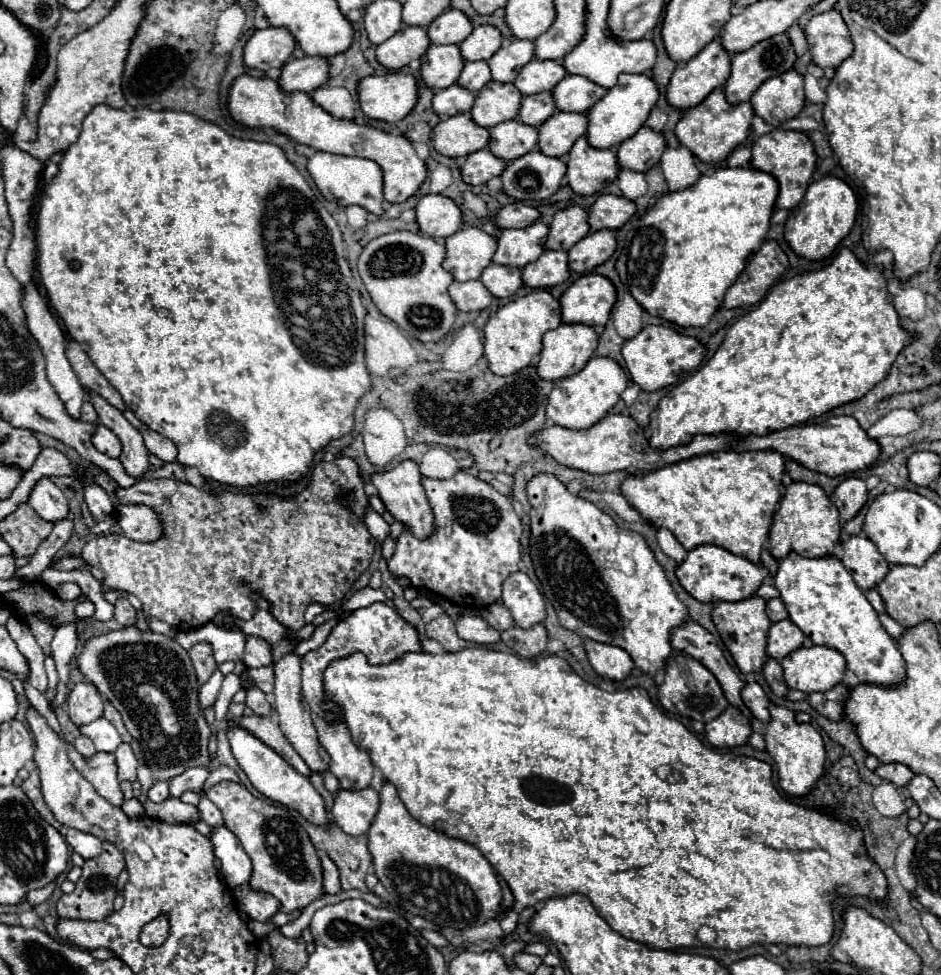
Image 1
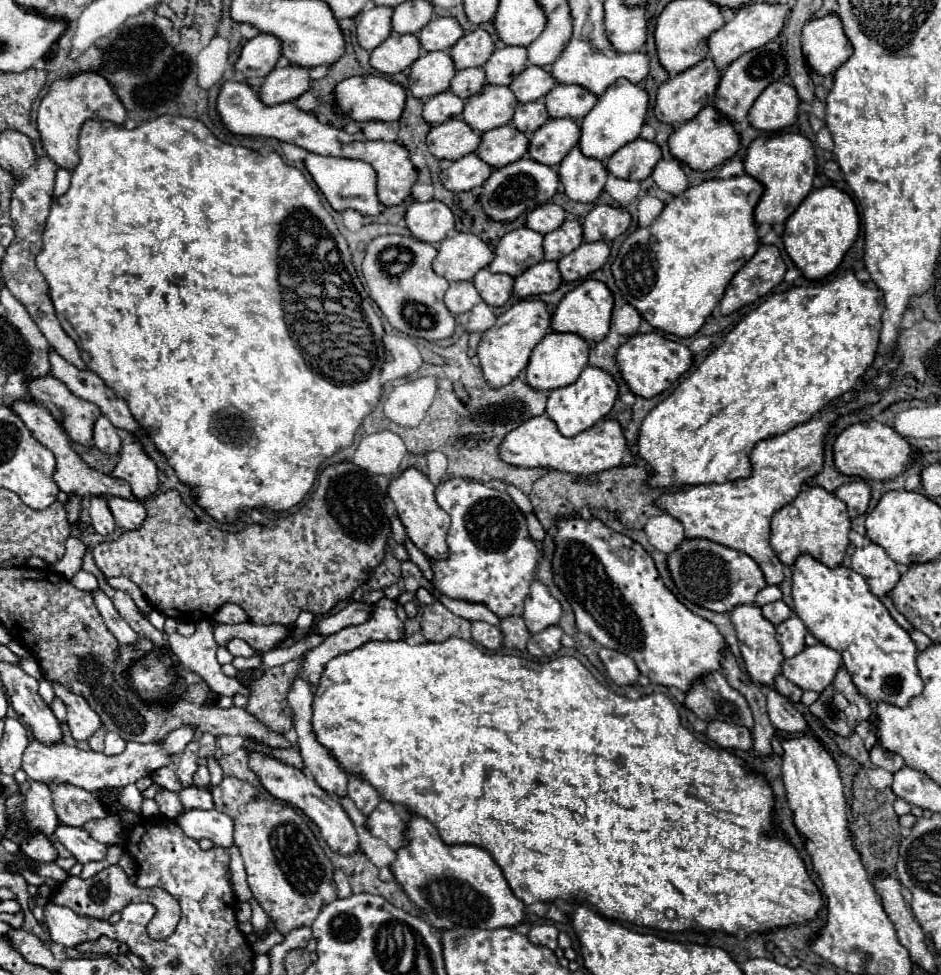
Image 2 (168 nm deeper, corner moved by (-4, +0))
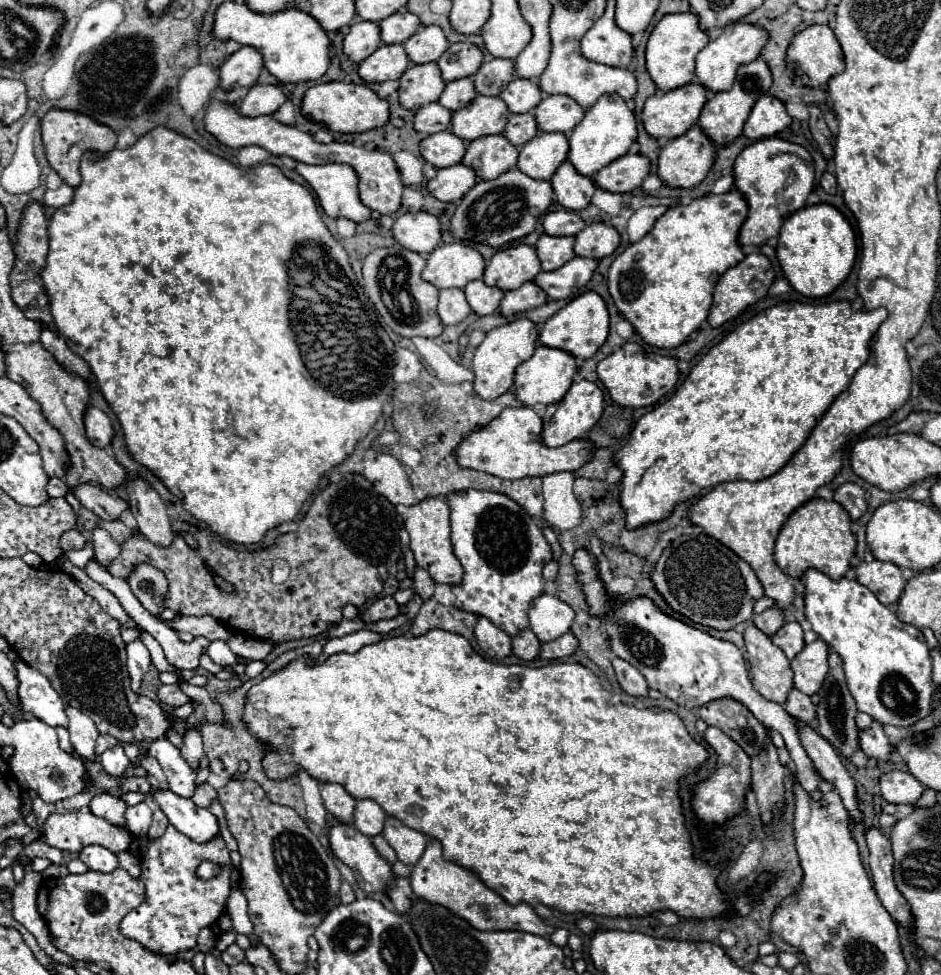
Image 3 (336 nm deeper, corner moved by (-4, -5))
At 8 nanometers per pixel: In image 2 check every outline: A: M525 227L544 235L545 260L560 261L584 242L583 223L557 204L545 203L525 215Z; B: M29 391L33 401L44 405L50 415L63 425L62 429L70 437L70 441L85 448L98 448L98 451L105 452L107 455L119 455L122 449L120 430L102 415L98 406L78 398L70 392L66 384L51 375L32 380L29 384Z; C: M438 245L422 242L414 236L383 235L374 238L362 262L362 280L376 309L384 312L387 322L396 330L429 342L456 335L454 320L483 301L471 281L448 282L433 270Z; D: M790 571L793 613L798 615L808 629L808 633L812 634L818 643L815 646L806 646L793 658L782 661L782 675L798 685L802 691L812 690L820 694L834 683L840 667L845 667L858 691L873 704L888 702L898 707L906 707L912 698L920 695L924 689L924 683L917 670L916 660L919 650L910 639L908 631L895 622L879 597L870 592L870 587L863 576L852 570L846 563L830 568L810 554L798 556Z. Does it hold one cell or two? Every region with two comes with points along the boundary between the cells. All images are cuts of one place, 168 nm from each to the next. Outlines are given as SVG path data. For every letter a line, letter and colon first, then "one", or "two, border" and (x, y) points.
A: two, border (568, 215), (557, 227), (544, 235)
B: two, border (102, 415), (93, 424), (93, 446)
C: two, border (449, 282), (449, 286), (443, 296), (443, 302), (457, 316)
D: two, border (818, 643), (832, 647), (841, 656), (843, 666)

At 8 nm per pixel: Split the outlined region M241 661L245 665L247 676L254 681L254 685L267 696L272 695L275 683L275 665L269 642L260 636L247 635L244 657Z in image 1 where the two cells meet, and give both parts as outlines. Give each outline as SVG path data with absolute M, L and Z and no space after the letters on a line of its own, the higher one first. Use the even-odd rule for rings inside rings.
M247 635L244 657L241 659L245 667L265 667L273 663L271 645L260 636Z
M274 663L265 667L245 667L247 676L254 681L254 685L260 688L262 692L265 692L267 696L272 695L274 683L275 683L275 672Z

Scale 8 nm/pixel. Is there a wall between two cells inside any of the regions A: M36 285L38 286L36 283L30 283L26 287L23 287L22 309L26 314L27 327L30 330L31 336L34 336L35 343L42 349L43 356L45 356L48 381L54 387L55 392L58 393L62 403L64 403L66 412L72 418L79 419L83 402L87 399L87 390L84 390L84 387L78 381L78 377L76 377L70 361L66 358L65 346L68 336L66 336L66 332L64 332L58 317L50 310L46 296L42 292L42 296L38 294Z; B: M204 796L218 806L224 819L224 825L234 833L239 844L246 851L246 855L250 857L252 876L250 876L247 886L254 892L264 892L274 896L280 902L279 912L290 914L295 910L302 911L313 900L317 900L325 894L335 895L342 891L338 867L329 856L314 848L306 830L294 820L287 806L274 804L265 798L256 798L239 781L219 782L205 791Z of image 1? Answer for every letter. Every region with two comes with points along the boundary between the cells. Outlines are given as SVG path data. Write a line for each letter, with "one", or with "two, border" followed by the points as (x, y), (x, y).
A: one
B: two, border (320, 852), (322, 887), (325, 893)

